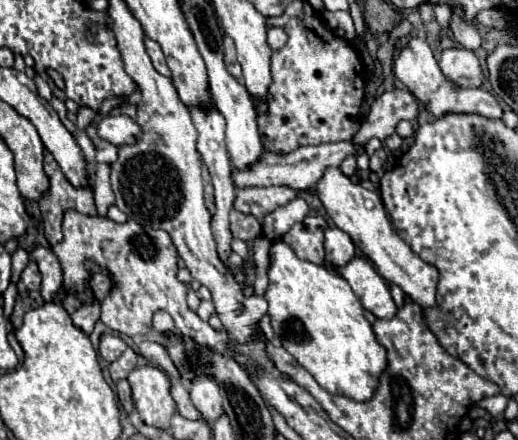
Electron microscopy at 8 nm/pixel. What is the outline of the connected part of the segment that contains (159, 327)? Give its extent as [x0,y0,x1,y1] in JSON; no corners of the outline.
[154,312,174,332]

